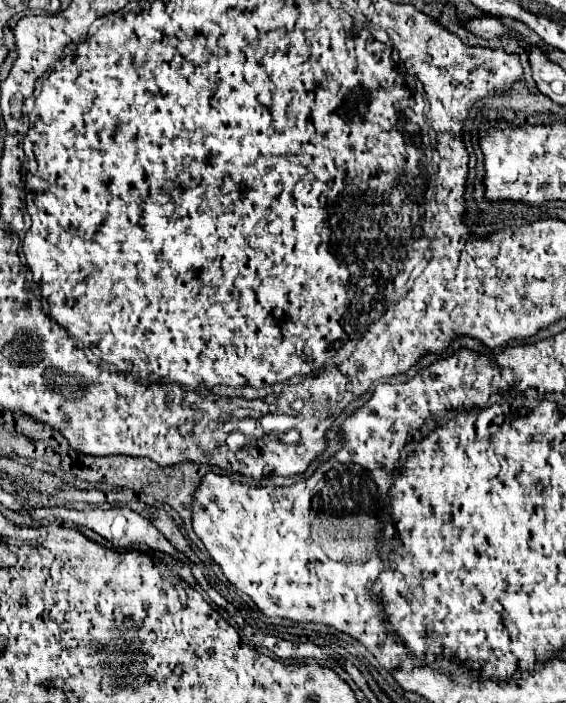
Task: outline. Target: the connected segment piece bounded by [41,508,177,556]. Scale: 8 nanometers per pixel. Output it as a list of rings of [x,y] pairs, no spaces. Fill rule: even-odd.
[[[41,508],[45,516],[49,518],[63,518],[63,520],[71,520],[79,526],[85,526],[85,528],[91,528],[95,530],[99,536],[103,536],[105,540],[109,540],[113,546],[117,548],[123,548],[123,546],[129,546],[129,544],[147,544],[151,550],[161,550],[161,552],[167,552],[167,554],[177,554],[177,550],[173,548],[173,544],[147,520],[143,518],[141,514],[135,514],[131,508],[111,508],[111,510],[89,510],[89,512],[79,512],[79,510],[69,510],[69,508]]]

